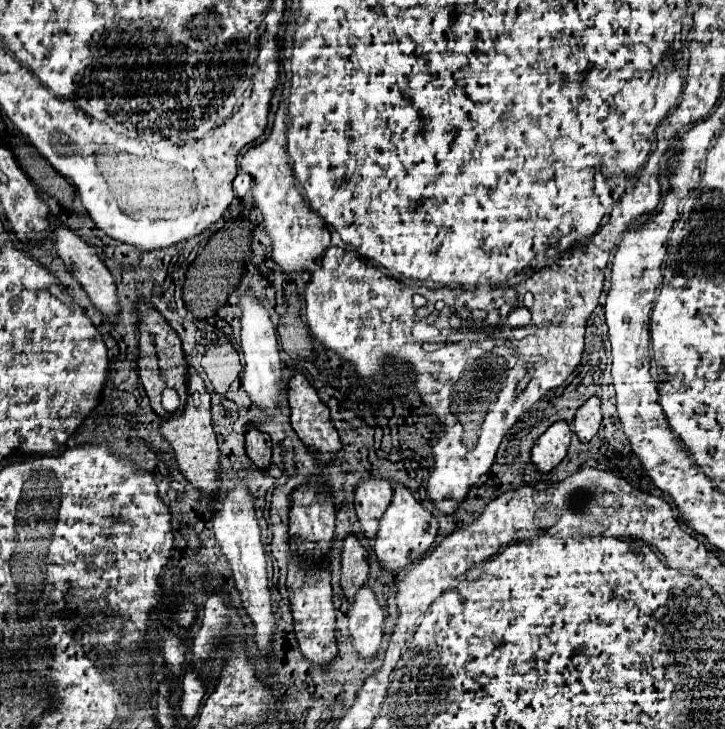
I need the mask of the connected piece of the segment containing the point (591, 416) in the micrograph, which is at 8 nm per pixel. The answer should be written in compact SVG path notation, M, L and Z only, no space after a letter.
M592 396L590 400L584 402L582 408L578 408L576 418L574 418L574 432L580 438L580 442L590 442L592 436L598 432L600 422L602 422L602 412L600 412L600 398Z

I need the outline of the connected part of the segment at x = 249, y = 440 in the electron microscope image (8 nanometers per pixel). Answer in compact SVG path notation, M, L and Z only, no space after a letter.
M250 428L250 430L246 432L246 454L248 454L248 458L254 462L256 468L268 470L268 466L270 466L270 462L272 462L270 436L258 432L256 428Z

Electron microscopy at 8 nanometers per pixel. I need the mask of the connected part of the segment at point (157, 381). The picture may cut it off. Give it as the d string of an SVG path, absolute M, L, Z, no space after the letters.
M140 302L138 304L138 316L140 316L140 358L138 358L138 374L140 374L140 382L144 384L144 390L150 398L150 406L152 410L164 418L164 408L160 404L160 394L164 388L172 388L178 392L182 408L186 406L186 398L188 398L188 362L184 358L184 350L182 350L182 342L178 338L178 334L172 330L172 326L166 322L166 318L154 310L152 306Z

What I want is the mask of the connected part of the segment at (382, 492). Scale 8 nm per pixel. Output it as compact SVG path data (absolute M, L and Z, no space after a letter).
M370 478L356 488L356 514L366 538L376 538L378 522L394 496L394 484L382 478Z

